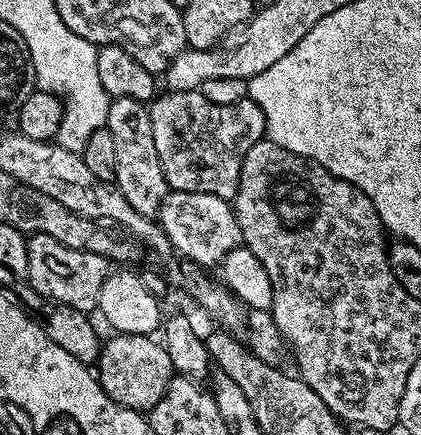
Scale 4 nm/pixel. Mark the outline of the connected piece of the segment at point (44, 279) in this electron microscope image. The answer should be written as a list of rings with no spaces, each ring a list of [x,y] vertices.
[[[44,234],[30,235],[27,247],[29,268],[26,281],[30,289],[36,290],[41,297],[50,301],[69,304],[69,308],[84,312],[94,311],[98,307],[101,284],[105,284],[109,273],[108,258],[85,252],[81,248],[69,248],[69,244],[61,244],[61,240],[53,240],[53,236]]]

